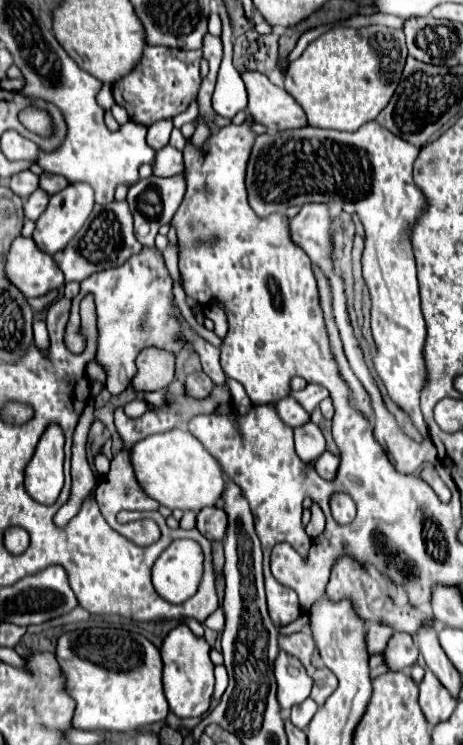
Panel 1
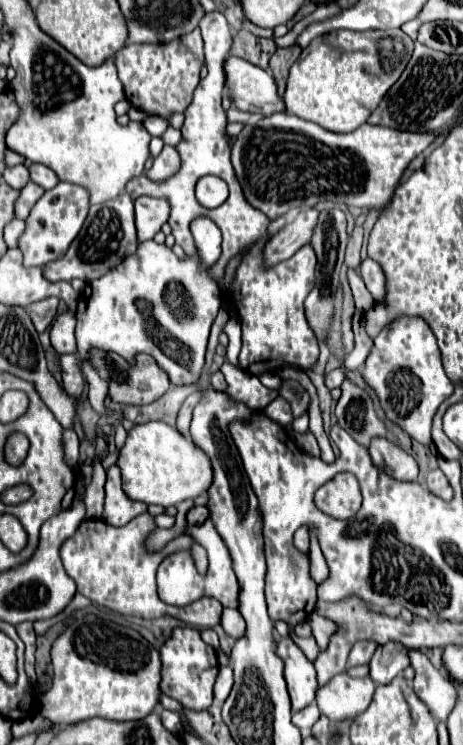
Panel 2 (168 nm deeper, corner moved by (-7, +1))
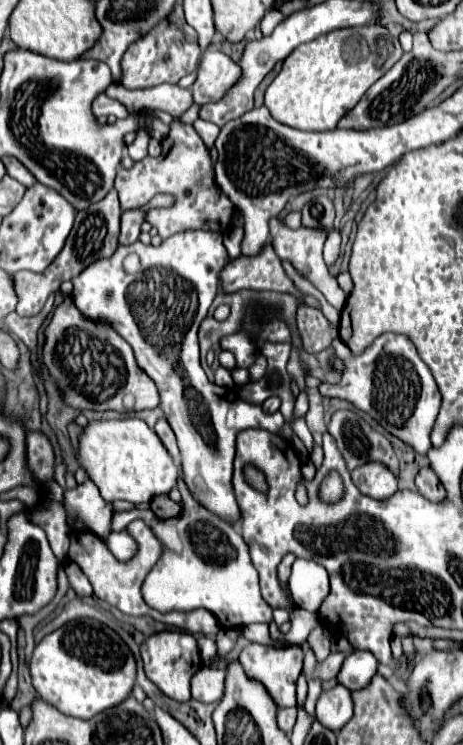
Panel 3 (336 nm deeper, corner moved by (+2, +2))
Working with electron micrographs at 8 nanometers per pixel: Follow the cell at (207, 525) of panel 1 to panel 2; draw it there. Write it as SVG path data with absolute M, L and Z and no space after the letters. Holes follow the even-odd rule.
M195 506L195 508L189 510L189 514L187 514L189 526L199 526L199 524L203 524L203 522L209 520L209 518L211 518L211 514L209 514L209 508L207 508L207 506Z

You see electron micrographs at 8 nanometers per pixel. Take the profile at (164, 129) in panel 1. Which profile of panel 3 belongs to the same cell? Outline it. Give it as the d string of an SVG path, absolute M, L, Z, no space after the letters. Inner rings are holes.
M136 131L136 139L134 139L134 143L128 147L128 155L134 159L134 161L138 161L138 159L144 159L146 155L148 155L148 133L146 131Z

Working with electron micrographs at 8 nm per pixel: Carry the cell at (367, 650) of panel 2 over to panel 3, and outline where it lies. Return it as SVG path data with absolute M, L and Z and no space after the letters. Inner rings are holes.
M306 649L302 673L304 673L306 681L312 681L312 679L328 681L328 679L334 679L336 677L338 669L342 667L342 661L344 661L344 653L330 653L324 661L318 661L314 657L314 651L312 649Z

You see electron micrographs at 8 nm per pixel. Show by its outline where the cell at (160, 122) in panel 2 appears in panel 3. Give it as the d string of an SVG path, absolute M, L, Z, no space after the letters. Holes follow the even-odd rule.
M100 93L100 95L96 97L96 101L92 101L92 113L94 113L96 117L100 117L100 115L104 115L104 117L114 115L114 117L118 117L118 119L128 117L126 107L124 107L120 101L110 99L110 97L104 95L104 93Z

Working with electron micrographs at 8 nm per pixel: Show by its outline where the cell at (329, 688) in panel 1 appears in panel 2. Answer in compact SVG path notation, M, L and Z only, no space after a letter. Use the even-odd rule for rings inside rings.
M341 672L317 690L317 706L331 722L353 720L371 704L375 686L370 677L351 678L347 672Z

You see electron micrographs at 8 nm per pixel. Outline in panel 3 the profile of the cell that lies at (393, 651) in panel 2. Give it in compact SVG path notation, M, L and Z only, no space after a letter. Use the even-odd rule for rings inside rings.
M352 651L350 655L346 655L342 669L336 675L336 681L346 689L356 691L370 683L370 677L374 677L376 669L378 659L370 651Z

